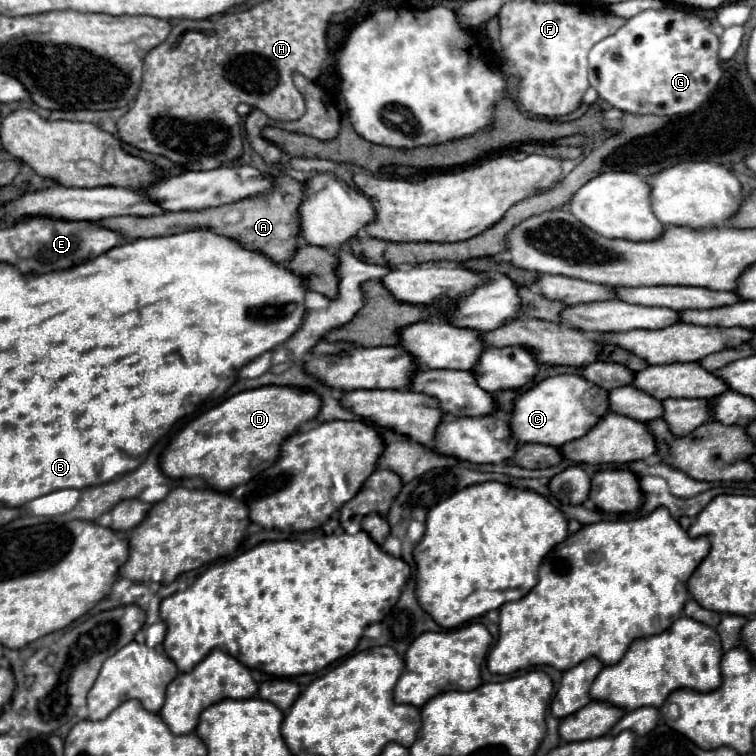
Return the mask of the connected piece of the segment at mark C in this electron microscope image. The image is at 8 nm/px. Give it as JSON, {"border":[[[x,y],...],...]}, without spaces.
{"border":[[[560,374],[544,378],[514,400],[510,416],[510,432],[518,444],[546,444],[560,446],[576,436],[584,436],[600,416],[608,412],[608,392],[588,384],[576,374]]]}

